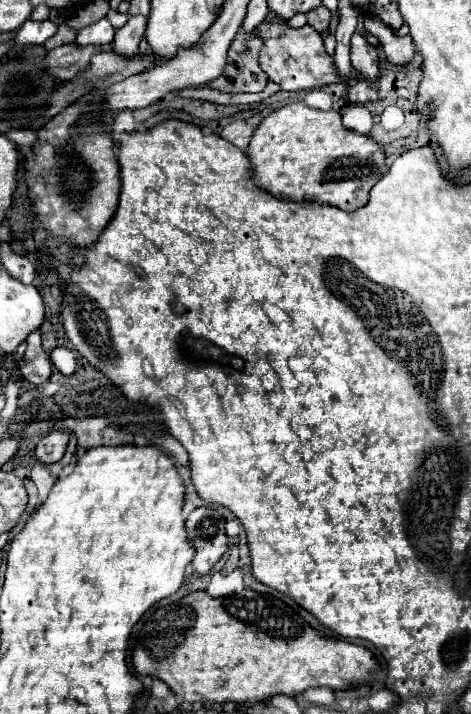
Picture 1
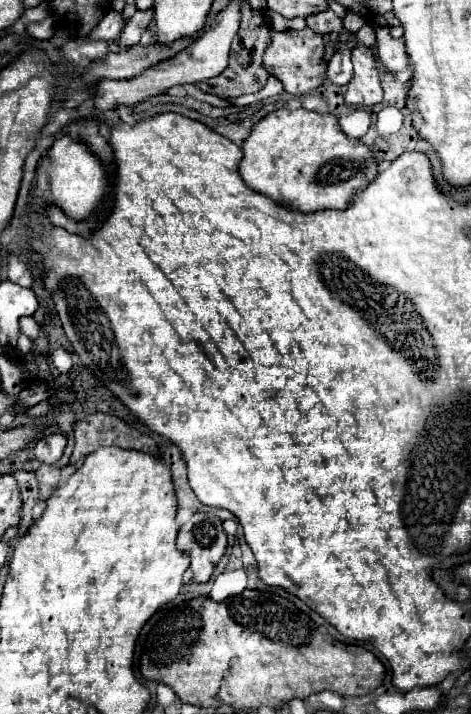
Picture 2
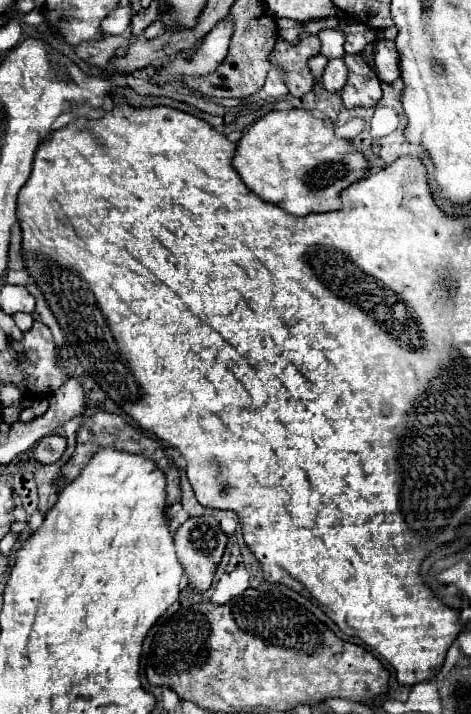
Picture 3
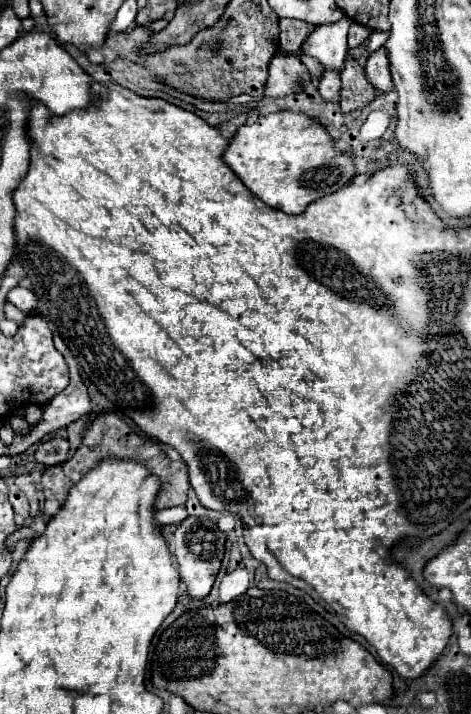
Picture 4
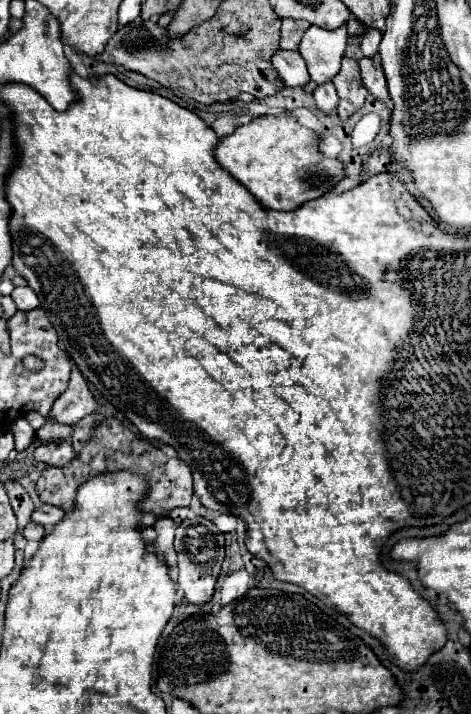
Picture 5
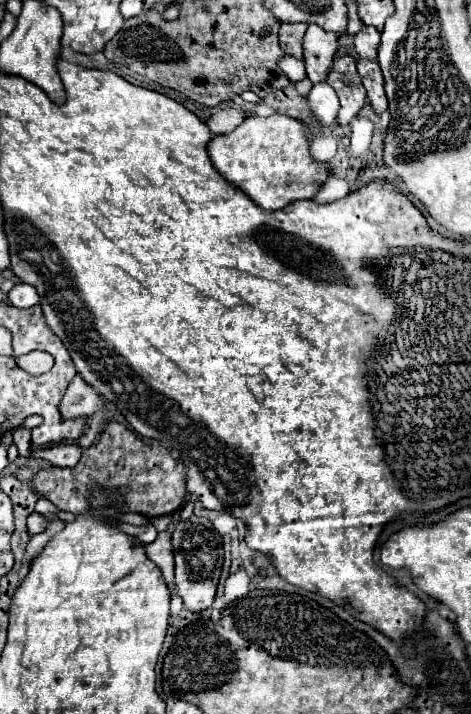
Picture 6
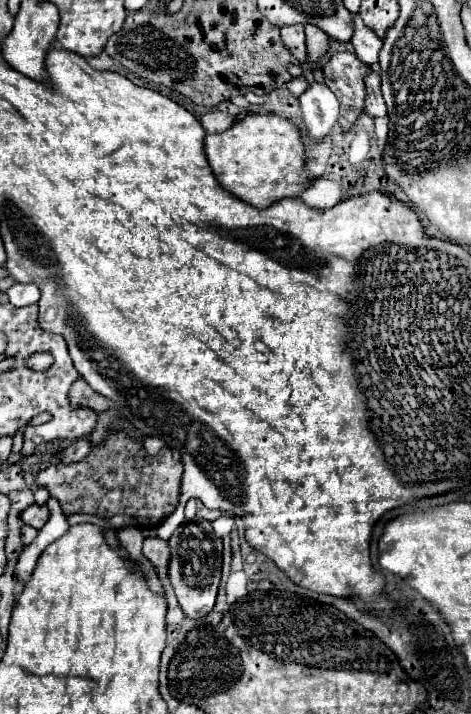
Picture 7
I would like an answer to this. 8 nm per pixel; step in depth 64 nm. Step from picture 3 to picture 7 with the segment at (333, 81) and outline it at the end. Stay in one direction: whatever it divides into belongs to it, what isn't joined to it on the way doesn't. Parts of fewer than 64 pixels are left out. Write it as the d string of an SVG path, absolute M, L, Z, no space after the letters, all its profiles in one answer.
M312 84L304 94L298 96L302 120L308 136L316 142L328 136L338 122L338 100L328 86Z

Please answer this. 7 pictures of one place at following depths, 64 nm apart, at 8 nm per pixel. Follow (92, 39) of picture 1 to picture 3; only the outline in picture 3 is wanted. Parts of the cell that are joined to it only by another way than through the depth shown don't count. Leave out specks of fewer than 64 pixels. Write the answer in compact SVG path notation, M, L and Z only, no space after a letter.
M130 4L124 6L124 8L116 8L102 22L102 32L114 34L114 36L124 34L130 28L130 20L132 20L132 6Z

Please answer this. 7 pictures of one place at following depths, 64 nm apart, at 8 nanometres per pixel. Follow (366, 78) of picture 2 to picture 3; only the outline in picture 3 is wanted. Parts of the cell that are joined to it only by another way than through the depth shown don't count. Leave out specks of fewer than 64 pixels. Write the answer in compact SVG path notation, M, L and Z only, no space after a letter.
M354 54L348 62L348 80L342 88L342 102L344 108L358 108L358 106L376 106L382 96L380 82L372 68L362 60L360 54Z

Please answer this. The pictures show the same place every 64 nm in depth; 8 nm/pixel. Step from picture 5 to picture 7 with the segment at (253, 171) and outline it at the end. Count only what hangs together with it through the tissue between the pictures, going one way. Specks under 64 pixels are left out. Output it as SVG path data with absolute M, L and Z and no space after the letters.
M248 114L228 130L206 136L204 150L220 186L254 208L268 208L276 200L292 198L310 184L304 172L300 130L278 114Z

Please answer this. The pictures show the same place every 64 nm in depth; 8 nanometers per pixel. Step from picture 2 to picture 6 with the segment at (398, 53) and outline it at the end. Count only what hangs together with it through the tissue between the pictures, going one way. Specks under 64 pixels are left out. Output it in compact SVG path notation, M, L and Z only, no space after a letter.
M358 60L358 74L362 76L362 84L368 92L368 102L376 114L382 114L388 110L386 94L384 94L384 78L380 72L378 62L370 60Z

